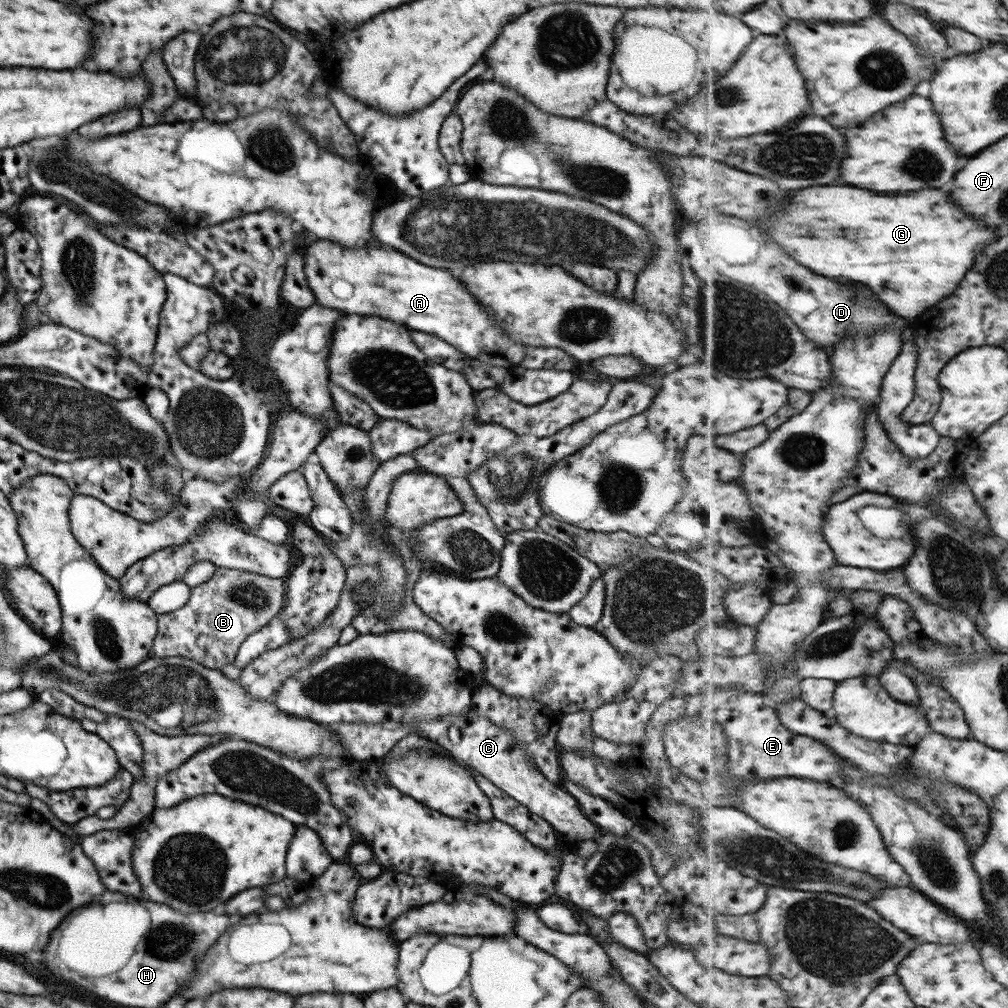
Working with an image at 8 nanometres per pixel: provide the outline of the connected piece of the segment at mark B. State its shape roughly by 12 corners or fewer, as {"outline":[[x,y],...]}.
{"outline":[[215,568],[157,615],[150,656],[218,671],[282,610],[285,578]]}

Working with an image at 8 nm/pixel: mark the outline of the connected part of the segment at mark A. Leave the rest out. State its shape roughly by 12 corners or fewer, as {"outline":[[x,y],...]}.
{"outline":[[313,239],[321,307],[431,334],[506,370],[509,342],[445,270]]}

